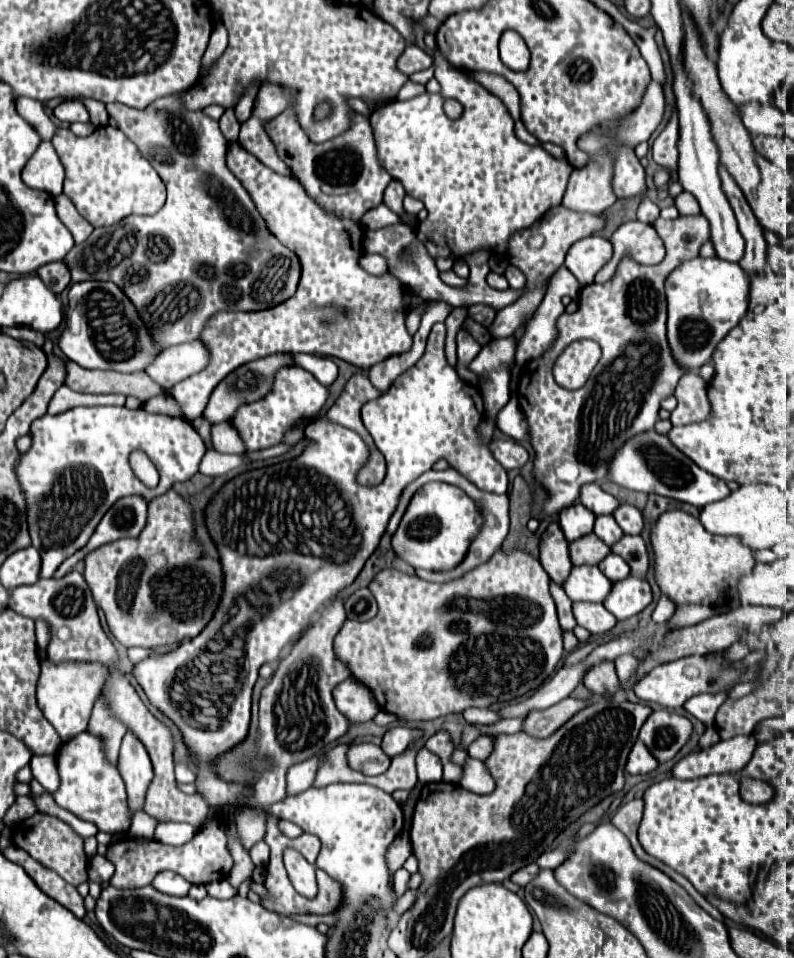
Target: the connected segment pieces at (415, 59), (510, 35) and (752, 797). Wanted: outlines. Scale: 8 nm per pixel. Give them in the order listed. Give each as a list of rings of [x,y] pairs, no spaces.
[[[411,43],[411,45],[405,47],[403,55],[399,57],[397,67],[399,67],[401,73],[411,75],[411,73],[415,73],[415,71],[421,71],[421,69],[431,67],[431,63],[433,63],[433,59],[431,59],[425,51],[421,51],[417,45]]]
[[[513,30],[505,31],[499,42],[500,58],[509,69],[525,71],[529,67],[529,51],[523,38]]]
[[[741,777],[740,796],[747,803],[765,803],[773,797],[773,789],[763,781]]]

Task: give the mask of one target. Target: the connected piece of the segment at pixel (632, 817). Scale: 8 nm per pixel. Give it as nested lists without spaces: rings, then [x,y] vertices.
[[[633,799],[633,801],[629,801],[629,803],[625,803],[625,805],[619,807],[619,811],[613,815],[611,823],[613,823],[619,831],[623,831],[623,833],[627,835],[627,839],[629,839],[631,845],[633,845],[635,855],[637,855],[641,861],[645,861],[645,863],[649,863],[649,865],[655,867],[657,859],[655,859],[655,857],[649,857],[649,853],[645,853],[645,849],[641,849],[641,843],[637,841],[637,829],[639,829],[641,817],[643,817],[643,799]]]

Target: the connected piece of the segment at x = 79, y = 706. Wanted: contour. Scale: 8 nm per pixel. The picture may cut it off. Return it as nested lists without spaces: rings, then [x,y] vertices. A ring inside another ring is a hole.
[[[49,659],[41,663],[41,677],[37,683],[37,703],[45,719],[51,721],[51,725],[55,727],[55,731],[61,735],[63,741],[87,729],[93,703],[99,697],[101,687],[105,685],[107,677],[109,677],[109,669],[105,669],[105,665],[101,663],[69,661],[69,663],[53,665],[53,661]]]

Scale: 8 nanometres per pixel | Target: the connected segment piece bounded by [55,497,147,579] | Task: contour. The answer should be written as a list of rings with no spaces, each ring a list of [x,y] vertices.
[[[123,497],[119,499],[101,519],[89,543],[79,549],[73,557],[69,557],[55,573],[55,579],[67,575],[87,553],[95,551],[97,547],[123,539],[123,537],[137,537],[147,521],[147,501],[141,497]]]

